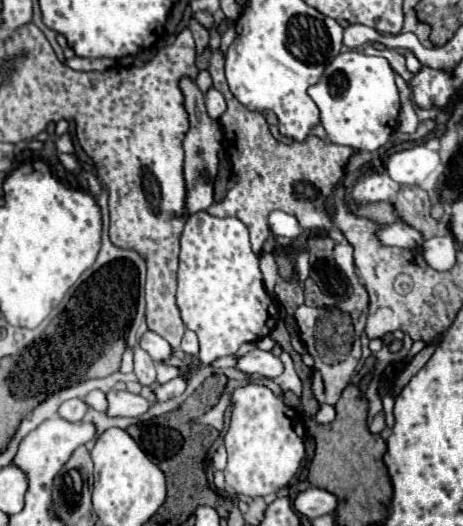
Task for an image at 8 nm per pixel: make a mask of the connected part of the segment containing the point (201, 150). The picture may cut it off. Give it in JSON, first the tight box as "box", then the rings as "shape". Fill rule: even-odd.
{"box":[179,77,223,215],"shape":[[[183,77],[179,81],[179,89],[185,97],[185,111],[189,115],[189,131],[183,139],[183,149],[185,149],[185,189],[187,189],[187,199],[185,199],[185,215],[193,215],[197,211],[207,209],[213,203],[213,185],[217,177],[217,165],[219,165],[219,149],[221,149],[221,139],[223,139],[223,129],[219,121],[211,119],[207,109],[205,109],[205,97],[199,91],[197,83],[191,77]]]}

